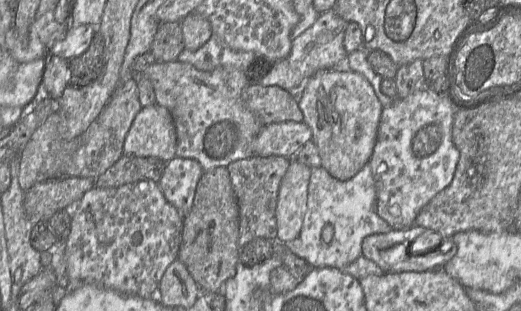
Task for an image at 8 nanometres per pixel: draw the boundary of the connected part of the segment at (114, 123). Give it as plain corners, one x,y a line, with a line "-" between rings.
136,76
119,84
111,99
91,125
79,136
66,140
59,134
60,115
50,115
29,139
19,158
19,185
27,191
35,184
64,177
96,179
123,156
126,135
142,109

